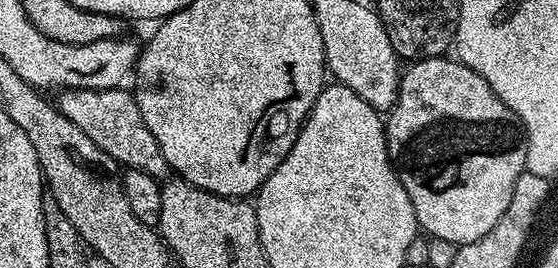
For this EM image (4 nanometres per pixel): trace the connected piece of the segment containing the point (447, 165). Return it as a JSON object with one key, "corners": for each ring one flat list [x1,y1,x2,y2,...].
{"corners":[[454,57,420,58,408,66,411,67,402,71,399,80,395,106,385,118,391,167,405,192,409,192,420,231,456,244,479,241,501,220,518,177,526,171,527,136,523,123,473,68]]}

